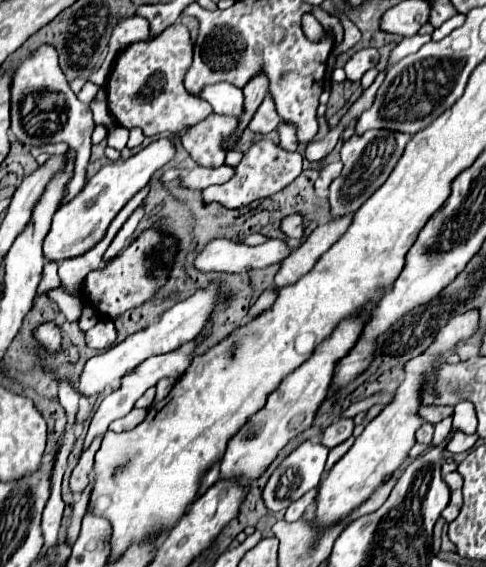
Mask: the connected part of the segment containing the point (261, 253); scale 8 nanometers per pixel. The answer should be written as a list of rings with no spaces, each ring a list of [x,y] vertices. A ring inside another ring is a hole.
[[[212,240],[196,258],[202,272],[250,272],[252,268],[268,268],[280,264],[292,254],[286,240],[268,240],[262,246],[246,246],[232,240]]]

